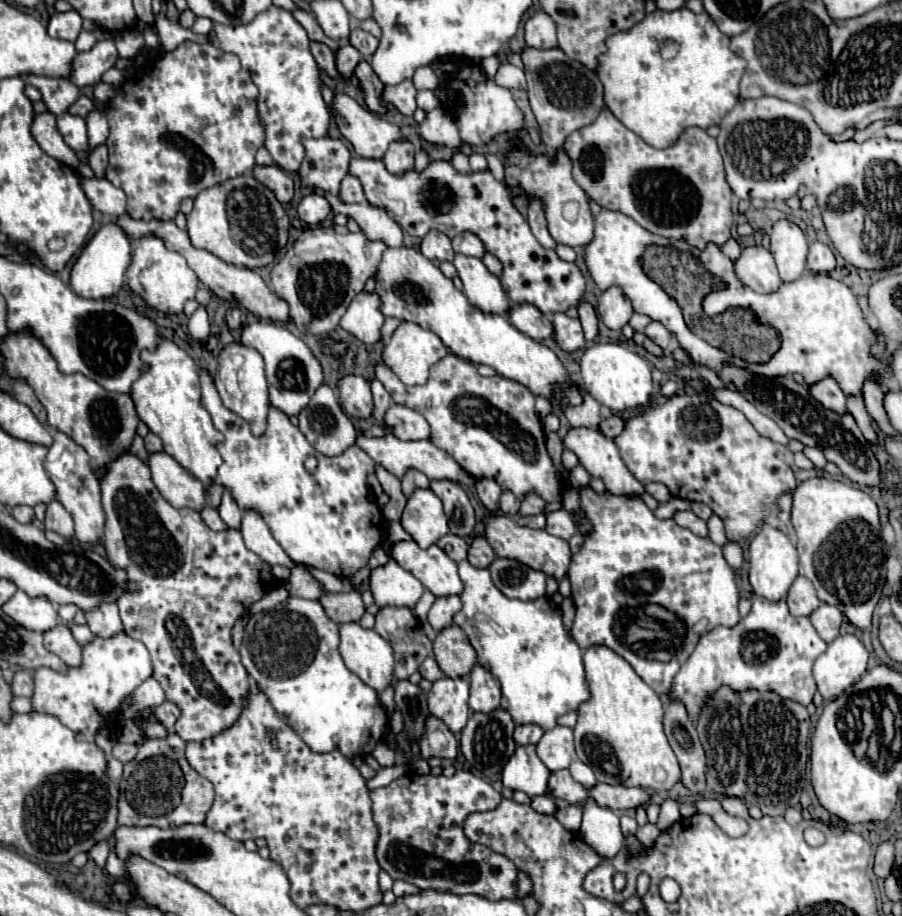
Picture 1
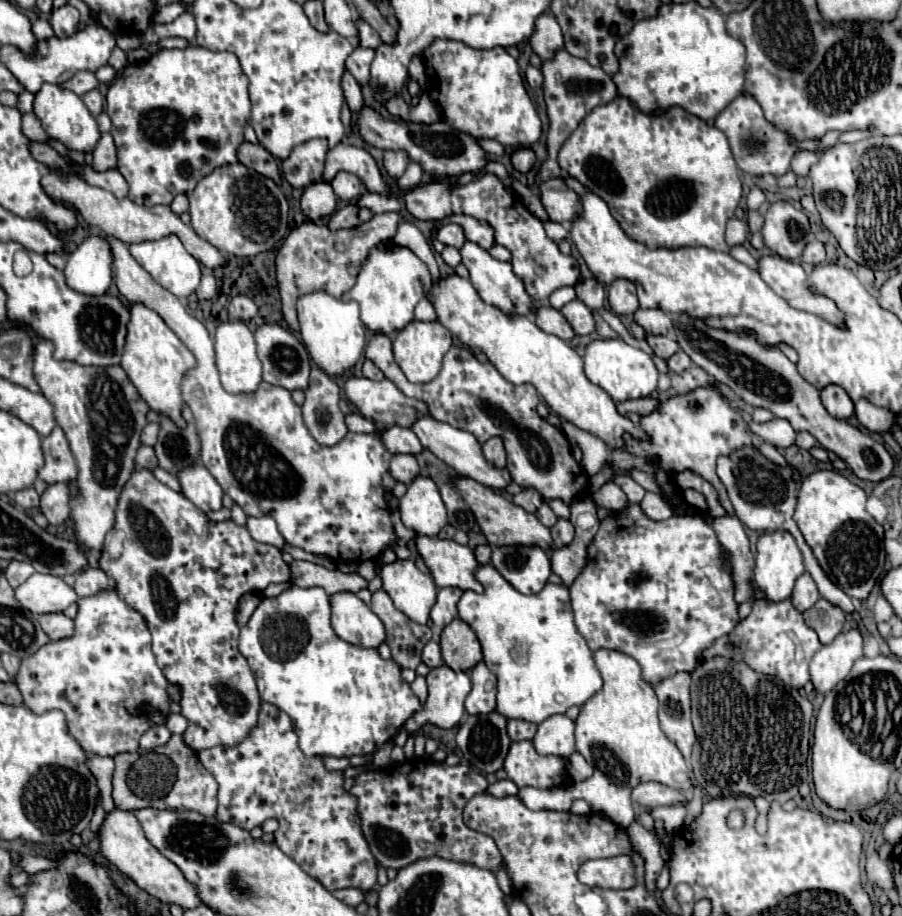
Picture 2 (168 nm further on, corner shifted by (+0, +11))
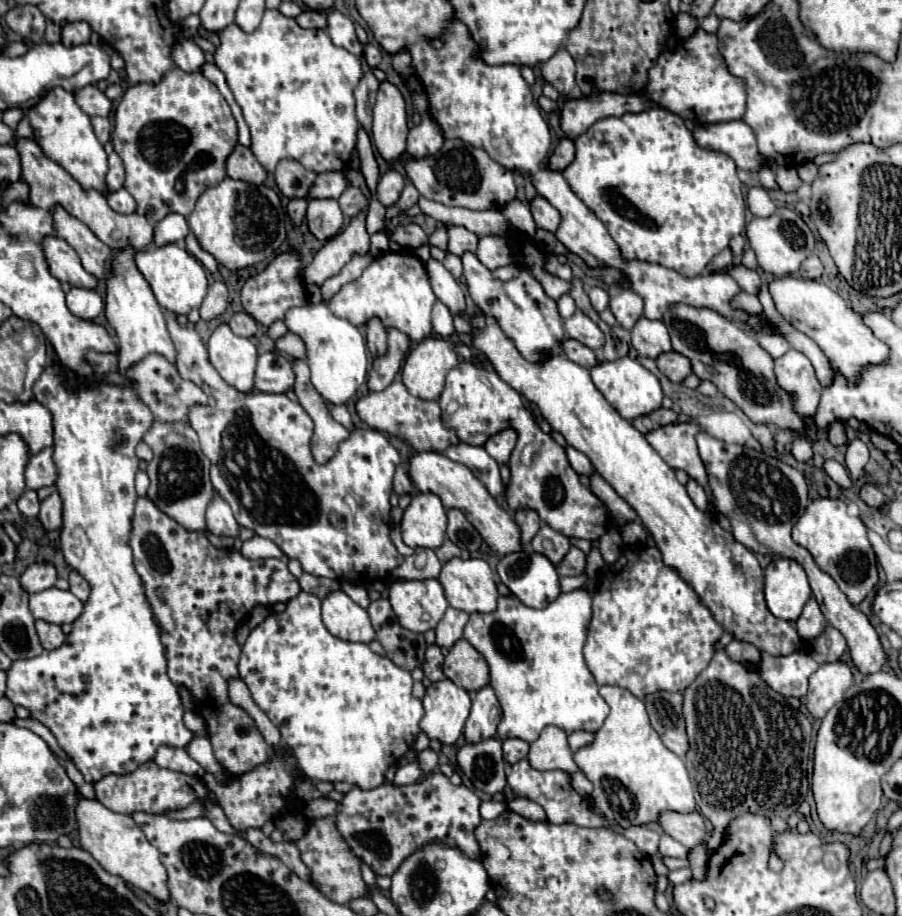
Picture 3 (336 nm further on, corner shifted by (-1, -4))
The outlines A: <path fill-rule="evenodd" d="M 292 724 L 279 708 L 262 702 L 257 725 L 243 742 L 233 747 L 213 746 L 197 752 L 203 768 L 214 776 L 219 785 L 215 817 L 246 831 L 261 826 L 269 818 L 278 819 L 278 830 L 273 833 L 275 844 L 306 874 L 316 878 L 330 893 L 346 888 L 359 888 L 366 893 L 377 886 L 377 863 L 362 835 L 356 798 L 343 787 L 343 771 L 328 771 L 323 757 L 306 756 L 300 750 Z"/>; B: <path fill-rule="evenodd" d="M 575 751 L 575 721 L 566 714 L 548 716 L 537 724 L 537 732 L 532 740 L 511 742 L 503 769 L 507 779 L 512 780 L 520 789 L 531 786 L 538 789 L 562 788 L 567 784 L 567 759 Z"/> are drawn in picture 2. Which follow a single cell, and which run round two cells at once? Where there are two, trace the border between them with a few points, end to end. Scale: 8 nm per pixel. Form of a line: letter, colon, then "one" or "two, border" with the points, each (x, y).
A: one
B: two, border (531, 741), (533, 747), (541, 754), (562, 755), (567, 758)

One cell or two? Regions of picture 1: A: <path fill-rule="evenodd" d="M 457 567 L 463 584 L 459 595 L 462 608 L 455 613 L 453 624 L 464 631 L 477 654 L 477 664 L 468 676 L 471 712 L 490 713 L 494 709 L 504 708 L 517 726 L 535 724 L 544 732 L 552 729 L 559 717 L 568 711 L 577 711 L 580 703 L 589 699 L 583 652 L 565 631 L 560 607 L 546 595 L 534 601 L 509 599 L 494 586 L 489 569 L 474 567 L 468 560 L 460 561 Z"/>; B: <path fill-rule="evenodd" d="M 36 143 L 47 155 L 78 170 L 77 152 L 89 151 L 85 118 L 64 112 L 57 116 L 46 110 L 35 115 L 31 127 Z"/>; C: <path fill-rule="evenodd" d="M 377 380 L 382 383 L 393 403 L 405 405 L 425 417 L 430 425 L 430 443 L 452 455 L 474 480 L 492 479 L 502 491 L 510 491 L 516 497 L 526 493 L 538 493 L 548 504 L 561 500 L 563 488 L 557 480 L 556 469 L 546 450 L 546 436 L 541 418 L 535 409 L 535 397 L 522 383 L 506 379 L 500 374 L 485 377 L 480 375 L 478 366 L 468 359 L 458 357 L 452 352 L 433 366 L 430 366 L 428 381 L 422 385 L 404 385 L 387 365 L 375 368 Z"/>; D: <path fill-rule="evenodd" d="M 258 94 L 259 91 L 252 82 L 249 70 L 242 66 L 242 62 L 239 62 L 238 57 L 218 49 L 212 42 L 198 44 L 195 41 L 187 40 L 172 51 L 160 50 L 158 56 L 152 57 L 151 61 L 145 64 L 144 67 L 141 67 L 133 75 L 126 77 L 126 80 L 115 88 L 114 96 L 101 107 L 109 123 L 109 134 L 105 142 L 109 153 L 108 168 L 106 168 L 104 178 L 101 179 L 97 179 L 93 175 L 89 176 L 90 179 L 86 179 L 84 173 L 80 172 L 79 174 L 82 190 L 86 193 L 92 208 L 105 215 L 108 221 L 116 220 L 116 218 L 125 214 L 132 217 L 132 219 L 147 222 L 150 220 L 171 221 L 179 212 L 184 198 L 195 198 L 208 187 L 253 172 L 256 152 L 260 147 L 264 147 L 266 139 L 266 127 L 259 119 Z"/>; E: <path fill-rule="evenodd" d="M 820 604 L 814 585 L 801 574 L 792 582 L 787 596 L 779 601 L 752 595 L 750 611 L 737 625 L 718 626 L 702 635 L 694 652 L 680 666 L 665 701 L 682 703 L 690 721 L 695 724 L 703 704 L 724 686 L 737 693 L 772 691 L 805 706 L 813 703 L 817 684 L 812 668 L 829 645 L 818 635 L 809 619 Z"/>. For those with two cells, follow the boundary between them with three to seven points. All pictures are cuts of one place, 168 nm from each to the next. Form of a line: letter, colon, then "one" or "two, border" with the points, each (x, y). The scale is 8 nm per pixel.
A: two, border (477, 664), (483, 666), (498, 681), (500, 685), (501, 707)
B: two, border (57, 116), (56, 126), (59, 134), (76, 152)
C: one
D: two, border (104, 178), (117, 186), (125, 195), (126, 213)
E: two, border (785, 598), (788, 611), (791, 614), (808, 616)

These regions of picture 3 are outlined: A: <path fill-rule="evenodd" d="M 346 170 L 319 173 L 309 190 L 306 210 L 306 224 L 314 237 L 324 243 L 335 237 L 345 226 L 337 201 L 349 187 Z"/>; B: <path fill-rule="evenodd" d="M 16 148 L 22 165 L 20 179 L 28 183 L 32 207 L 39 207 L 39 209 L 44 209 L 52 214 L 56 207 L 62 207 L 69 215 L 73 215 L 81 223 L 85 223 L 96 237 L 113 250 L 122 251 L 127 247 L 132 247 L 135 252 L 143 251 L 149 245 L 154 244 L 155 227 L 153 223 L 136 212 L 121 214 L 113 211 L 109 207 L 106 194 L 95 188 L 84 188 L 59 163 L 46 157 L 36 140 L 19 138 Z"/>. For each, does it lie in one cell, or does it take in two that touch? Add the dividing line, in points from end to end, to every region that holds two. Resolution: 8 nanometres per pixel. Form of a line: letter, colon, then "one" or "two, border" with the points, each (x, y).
A: two, border (308, 199), (329, 197), (336, 200)
B: one

